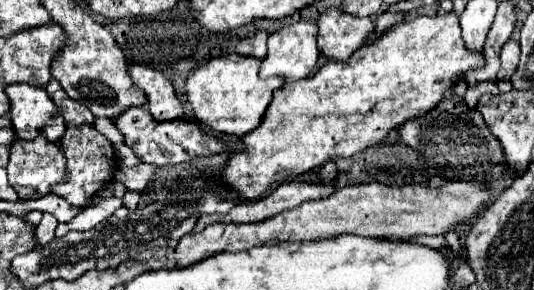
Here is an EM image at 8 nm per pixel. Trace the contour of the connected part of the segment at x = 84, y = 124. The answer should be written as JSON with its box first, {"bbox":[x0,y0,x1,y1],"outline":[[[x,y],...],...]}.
{"bbox":[46,79,118,207],"outline":[[[52,79],[48,83],[46,91],[48,91],[50,99],[56,103],[56,107],[60,109],[60,113],[66,119],[66,133],[64,133],[64,137],[60,141],[60,147],[62,147],[62,153],[64,153],[64,157],[68,161],[66,163],[68,179],[54,185],[50,189],[50,193],[66,199],[70,205],[82,207],[82,205],[86,205],[86,201],[90,197],[94,197],[96,191],[100,191],[106,183],[110,183],[114,179],[114,173],[116,173],[116,167],[118,167],[116,151],[114,151],[112,143],[102,133],[96,131],[94,115],[88,111],[88,107],[84,107],[82,103],[70,99],[56,79]]]}

